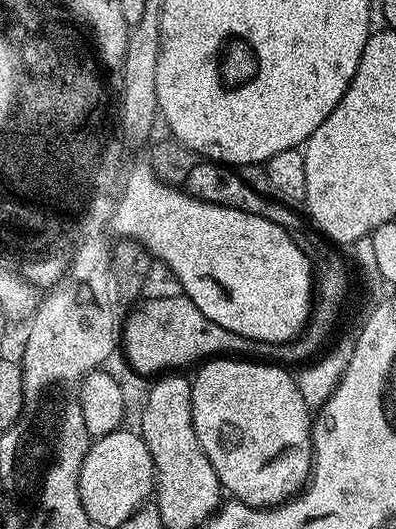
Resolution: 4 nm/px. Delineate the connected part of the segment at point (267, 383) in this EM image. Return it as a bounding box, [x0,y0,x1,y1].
[191,356,313,506]

